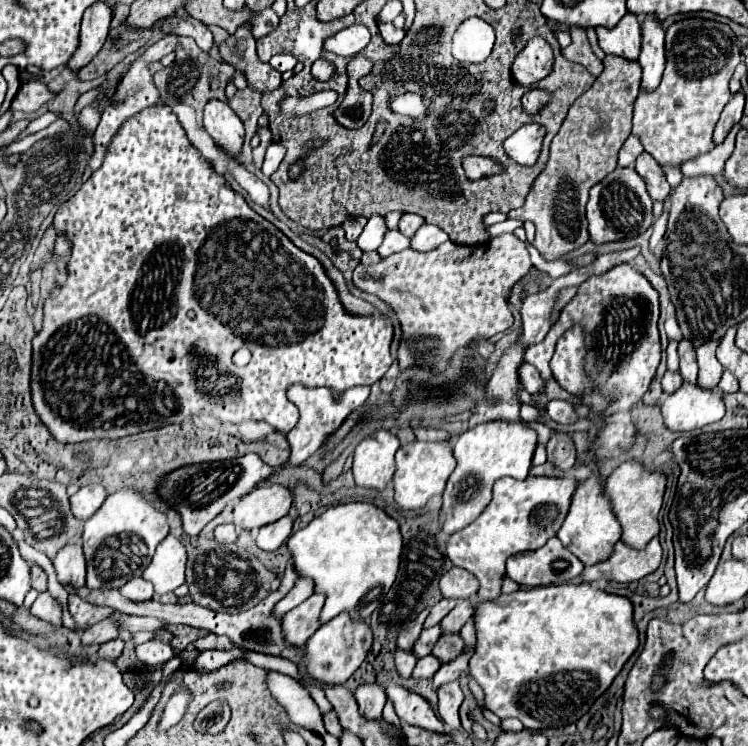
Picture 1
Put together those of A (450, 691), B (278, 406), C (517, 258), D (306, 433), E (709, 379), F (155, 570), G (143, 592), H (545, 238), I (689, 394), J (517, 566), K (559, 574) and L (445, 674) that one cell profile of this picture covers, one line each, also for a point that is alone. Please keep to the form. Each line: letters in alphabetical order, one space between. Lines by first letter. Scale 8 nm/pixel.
A
B
C
D
E
F
G
H
I
J K
L

